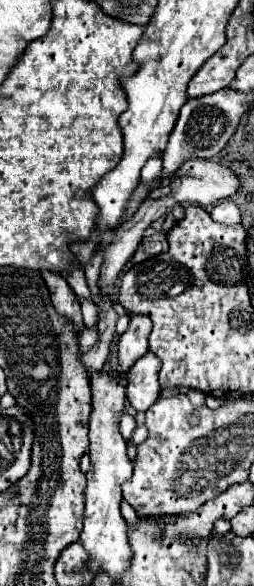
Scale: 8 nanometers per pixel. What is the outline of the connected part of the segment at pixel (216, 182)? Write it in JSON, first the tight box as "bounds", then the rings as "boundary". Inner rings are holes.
{"bounds":[171,158,237,206],"boundary":[[[187,158],[171,178],[171,196],[179,204],[213,206],[215,202],[235,194],[237,176],[211,160]]]}

